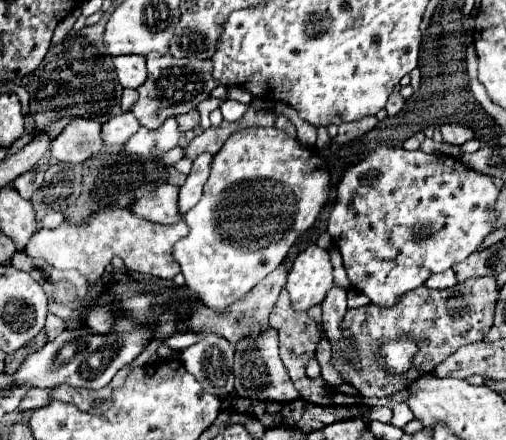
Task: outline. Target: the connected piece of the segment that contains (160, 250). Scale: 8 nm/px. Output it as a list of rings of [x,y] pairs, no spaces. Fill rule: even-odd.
[[[107,207],[81,227],[63,221],[57,229],[39,229],[25,245],[25,253],[29,257],[45,259],[55,269],[79,269],[89,283],[101,279],[113,255],[119,255],[131,271],[159,279],[173,279],[181,271],[179,263],[173,259],[173,245],[187,233],[189,227],[185,221],[179,221],[175,225],[159,225],[139,219],[129,209]]]

